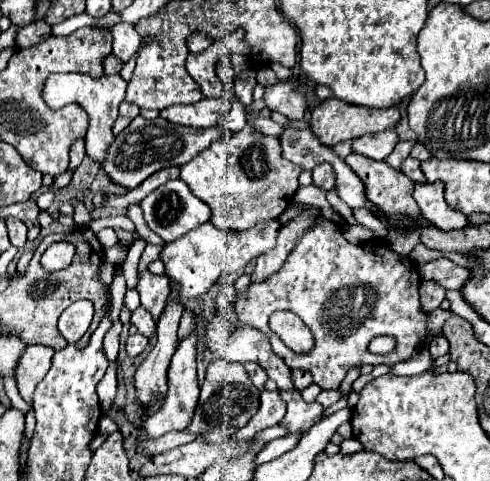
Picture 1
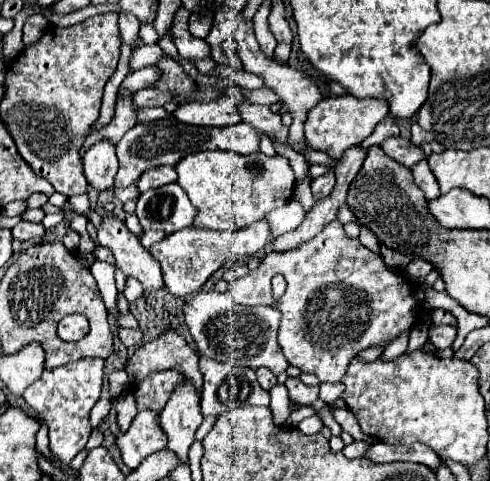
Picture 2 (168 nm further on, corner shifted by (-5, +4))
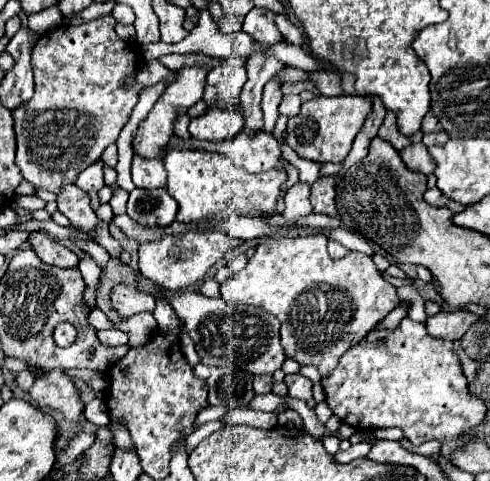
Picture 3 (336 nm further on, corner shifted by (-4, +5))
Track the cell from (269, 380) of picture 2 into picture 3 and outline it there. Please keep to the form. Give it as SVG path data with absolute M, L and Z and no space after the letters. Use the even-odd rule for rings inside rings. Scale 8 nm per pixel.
M256 375L254 377L254 393L258 393L258 395L270 393L272 385L274 385L274 377L272 375Z

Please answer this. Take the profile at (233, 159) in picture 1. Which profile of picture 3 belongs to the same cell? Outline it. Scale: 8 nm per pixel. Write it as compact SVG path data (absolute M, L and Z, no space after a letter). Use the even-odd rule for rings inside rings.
M170 149L164 155L164 167L168 173L168 193L178 201L178 221L202 221L210 215L236 207L244 213L252 213L252 209L260 209L264 215L272 215L276 211L276 203L282 195L282 185L288 181L288 173L284 169L270 169L268 173L250 175L248 171L236 167L222 153L210 151L190 151L190 149Z

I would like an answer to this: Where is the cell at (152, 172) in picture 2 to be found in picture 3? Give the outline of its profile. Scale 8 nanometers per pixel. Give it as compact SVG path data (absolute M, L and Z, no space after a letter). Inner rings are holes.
M134 157L132 161L132 181L140 189L166 187L166 173L162 159L148 161L146 157Z

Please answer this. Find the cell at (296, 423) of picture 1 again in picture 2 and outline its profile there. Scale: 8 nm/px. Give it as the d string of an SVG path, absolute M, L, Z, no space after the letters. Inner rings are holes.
M287 378L285 386L287 386L287 390L289 390L289 398L291 398L291 400L297 400L297 402L301 402L301 404L309 404L309 402L317 400L319 388L317 388L317 386L307 386L307 384L303 384L299 378Z

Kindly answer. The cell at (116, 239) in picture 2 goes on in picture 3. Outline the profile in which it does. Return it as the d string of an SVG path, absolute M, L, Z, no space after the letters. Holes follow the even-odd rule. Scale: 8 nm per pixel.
M66 185L58 193L56 203L58 203L58 211L64 213L74 227L78 227L86 233L92 233L92 229L96 229L96 221L100 221L100 219L90 205L88 193L84 193L76 185Z

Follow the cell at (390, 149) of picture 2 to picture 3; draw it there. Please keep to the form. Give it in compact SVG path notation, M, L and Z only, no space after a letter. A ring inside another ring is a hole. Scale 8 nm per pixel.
M412 143L412 145L404 147L400 151L400 157L402 157L402 161L406 163L408 169L420 171L424 175L430 175L434 171L434 167L436 167L436 163L432 161L432 157L430 157L424 143Z

